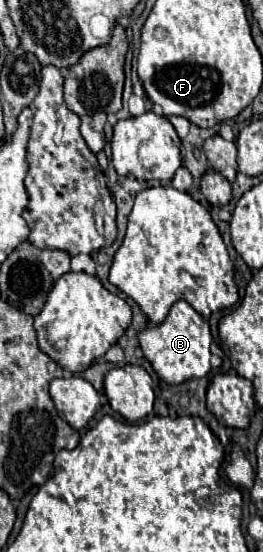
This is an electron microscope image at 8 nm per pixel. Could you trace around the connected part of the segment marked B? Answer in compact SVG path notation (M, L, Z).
M185 300L171 306L165 322L141 330L139 344L153 370L167 384L181 384L189 378L201 378L222 365L223 352L212 337L208 320Z

